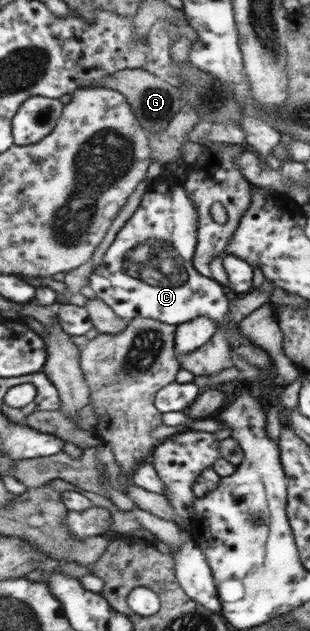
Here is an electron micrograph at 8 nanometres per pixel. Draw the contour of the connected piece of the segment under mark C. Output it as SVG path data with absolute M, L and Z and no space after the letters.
M160 175L149 185L138 209L106 249L102 263L91 273L89 286L124 319L144 317L165 324L183 324L206 315L216 322L216 330L220 330L230 324L231 295L223 285L194 269L197 243L196 205L179 177Z

